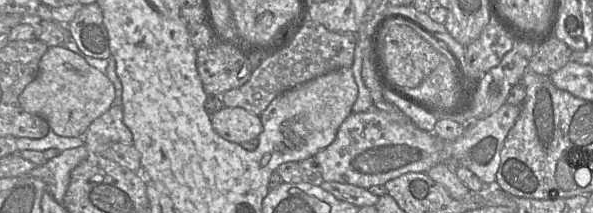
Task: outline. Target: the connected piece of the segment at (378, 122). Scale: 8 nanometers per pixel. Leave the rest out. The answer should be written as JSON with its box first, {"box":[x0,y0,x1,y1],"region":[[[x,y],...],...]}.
{"box":[315,103,521,189],"region":[[[505,103],[492,115],[465,124],[463,134],[453,141],[423,131],[414,123],[399,124],[375,106],[366,112],[352,112],[339,127],[335,140],[315,155],[321,172],[319,182],[338,182],[369,189],[385,185],[405,173],[426,173],[437,164],[446,164],[452,168],[463,165],[484,184],[491,185],[496,181],[505,139],[518,119],[521,107]]]}

